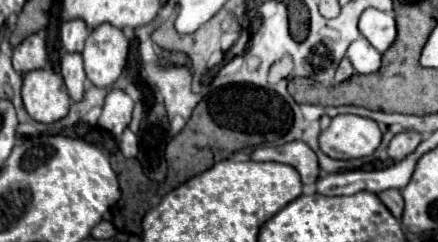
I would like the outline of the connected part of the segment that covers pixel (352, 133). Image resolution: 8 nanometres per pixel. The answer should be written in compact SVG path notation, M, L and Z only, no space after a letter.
M338 114L320 134L320 150L336 160L370 156L382 140L378 124L354 114Z

